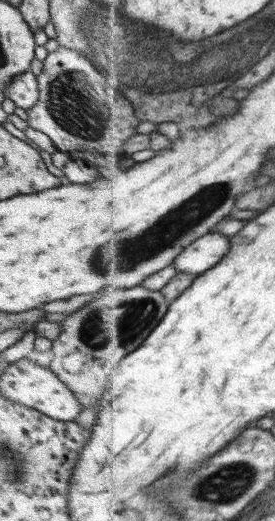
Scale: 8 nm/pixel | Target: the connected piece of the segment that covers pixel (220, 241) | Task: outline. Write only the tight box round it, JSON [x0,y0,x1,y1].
[177,232,231,275]

